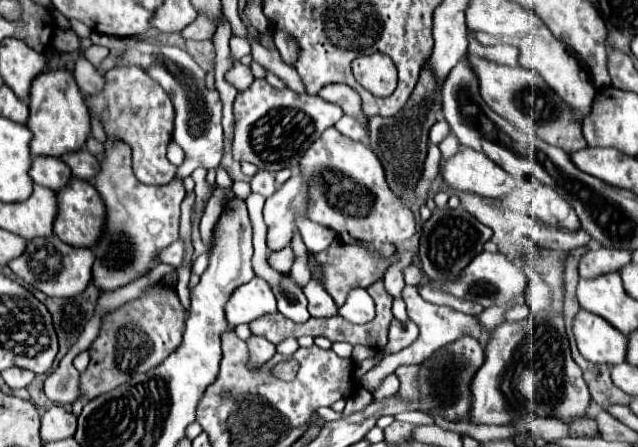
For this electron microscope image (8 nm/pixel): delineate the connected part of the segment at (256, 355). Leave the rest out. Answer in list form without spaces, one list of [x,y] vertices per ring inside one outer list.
[[[251,336],[247,340],[247,348],[249,348],[249,360],[247,360],[247,366],[251,370],[257,370],[259,366],[263,366],[267,360],[273,358],[275,354],[275,344],[271,344],[269,340],[265,338],[257,338],[257,336]]]

